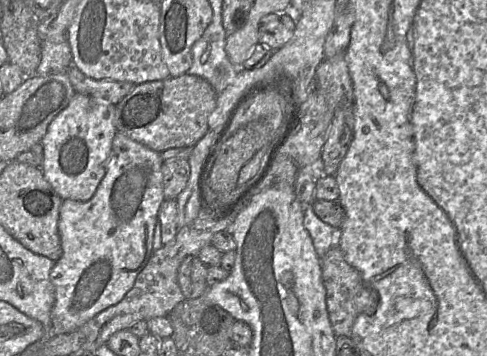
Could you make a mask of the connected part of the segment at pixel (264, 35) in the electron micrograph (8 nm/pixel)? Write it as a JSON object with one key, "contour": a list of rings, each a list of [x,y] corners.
{"contour":[[[284,12],[264,16],[259,24],[259,44],[279,50],[293,37],[295,22]]]}

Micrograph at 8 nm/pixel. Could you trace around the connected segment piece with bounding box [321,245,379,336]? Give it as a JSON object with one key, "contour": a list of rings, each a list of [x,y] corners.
{"contour":[[[338,245],[321,257],[323,283],[326,289],[326,305],[336,336],[351,336],[359,315],[373,315],[379,305],[377,293],[363,280],[360,273],[345,259]]]}

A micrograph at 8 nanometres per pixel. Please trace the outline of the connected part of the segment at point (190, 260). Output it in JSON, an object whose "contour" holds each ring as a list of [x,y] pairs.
{"contour":[[[187,256],[178,270],[178,284],[187,300],[196,299],[206,294],[207,266],[197,256]]]}

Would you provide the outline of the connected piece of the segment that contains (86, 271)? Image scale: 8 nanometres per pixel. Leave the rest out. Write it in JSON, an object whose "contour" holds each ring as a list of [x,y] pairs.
{"contour":[[[117,133],[112,143],[106,174],[94,196],[86,201],[64,200],[59,209],[58,232],[62,255],[54,263],[50,281],[55,300],[51,310],[51,335],[74,332],[100,312],[119,303],[133,287],[139,272],[151,258],[158,213],[165,201],[162,166],[159,152]]]}

